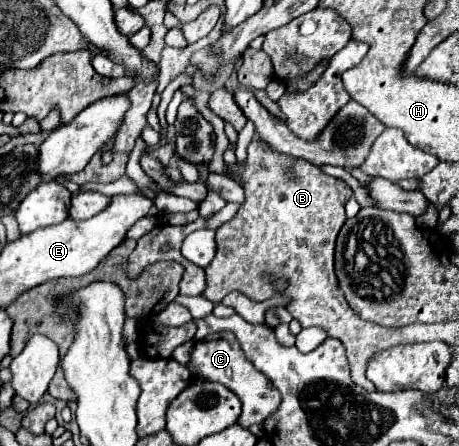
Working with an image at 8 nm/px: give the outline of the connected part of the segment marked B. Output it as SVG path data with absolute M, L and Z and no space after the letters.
M253 138L247 146L245 166L231 166L231 172L241 176L247 200L239 206L233 220L217 228L217 254L205 268L203 298L219 304L229 292L241 292L257 302L267 300L275 296L277 290L273 290L265 274L273 278L285 276L289 286L281 294L291 298L289 312L293 318L299 320L303 328L321 326L329 336L341 340L351 364L351 378L365 390L375 390L375 386L365 380L367 362L375 352L401 342L439 340L435 324L413 324L397 330L383 328L361 320L345 302L333 270L335 238L345 220L345 202L353 196L343 180L327 176L307 160L267 148L259 138Z

